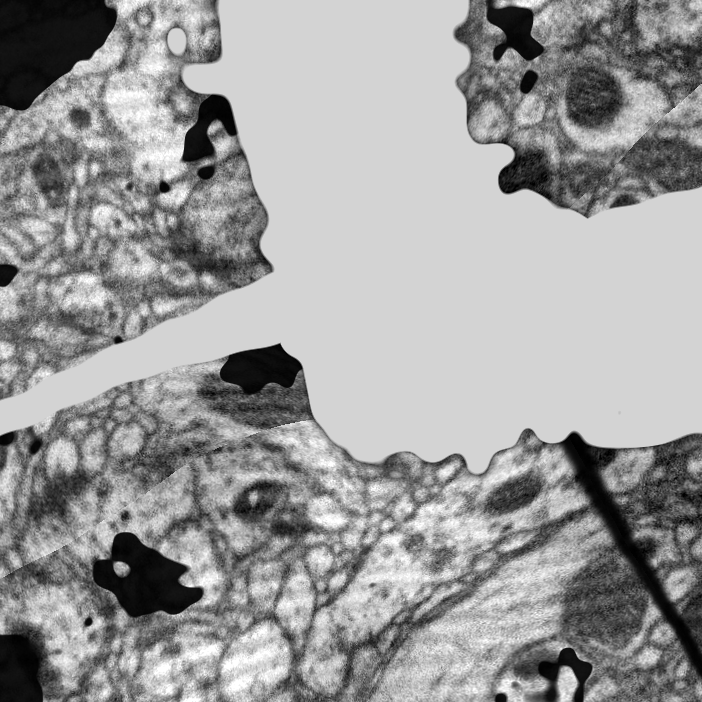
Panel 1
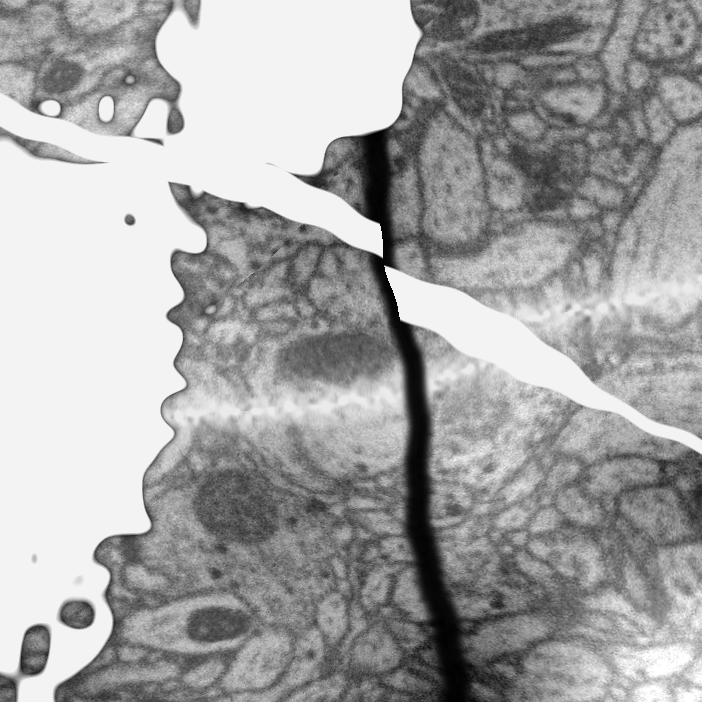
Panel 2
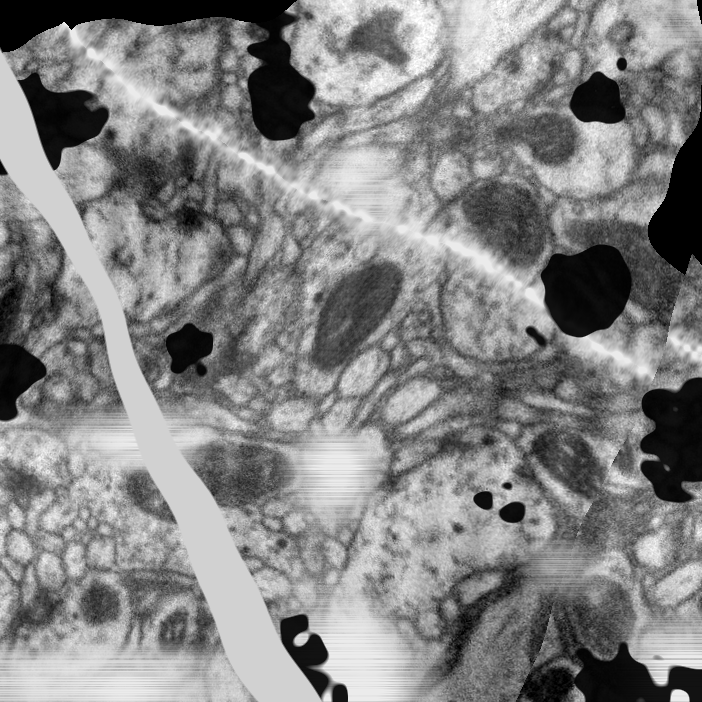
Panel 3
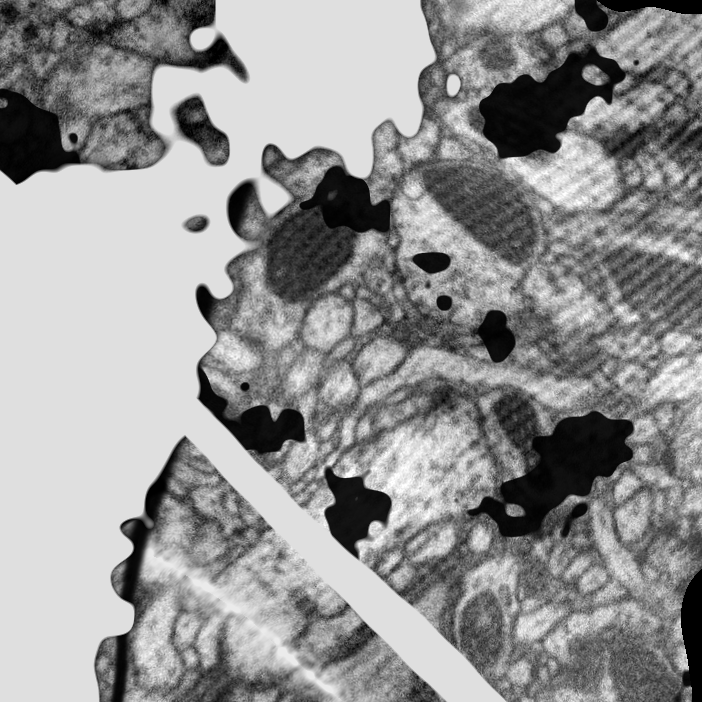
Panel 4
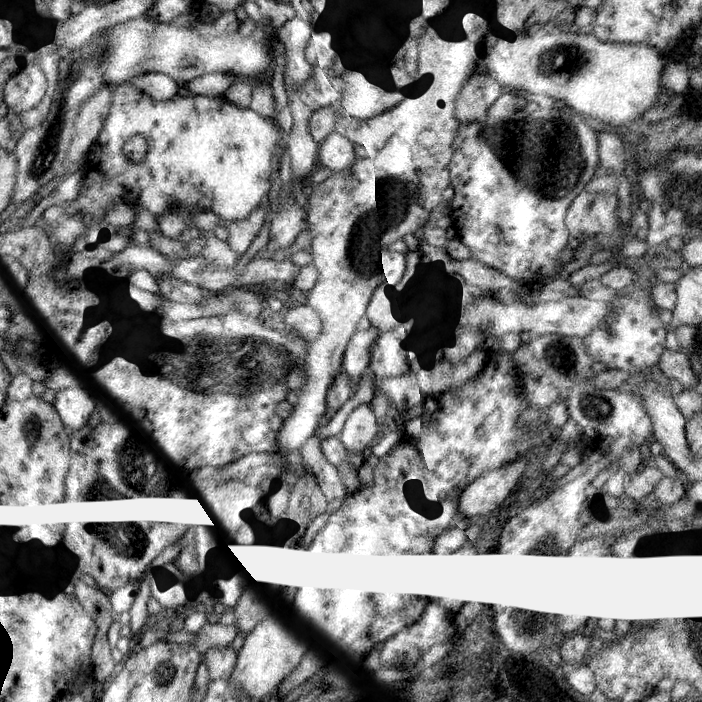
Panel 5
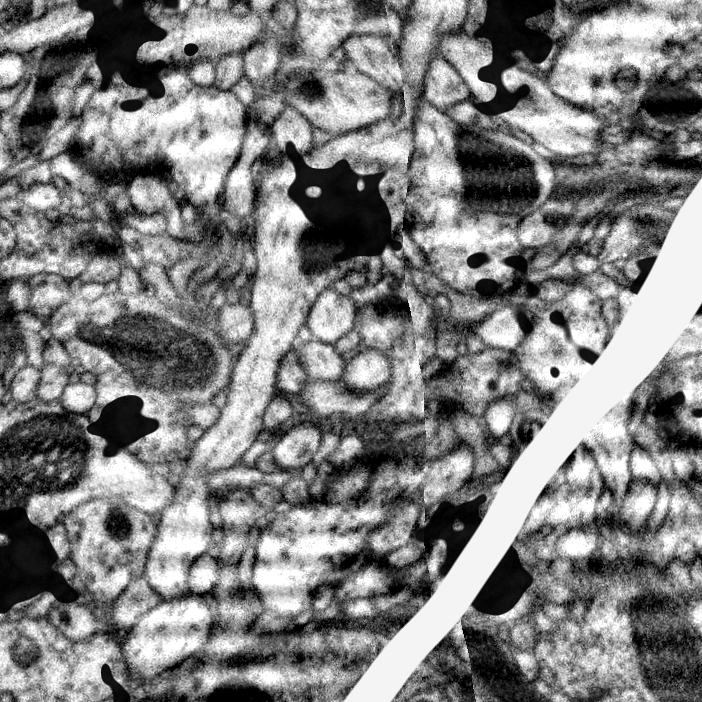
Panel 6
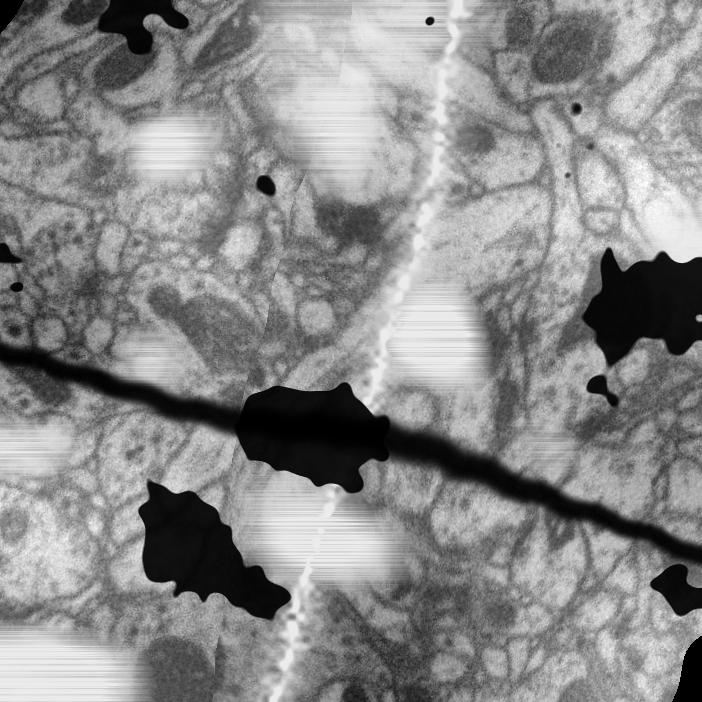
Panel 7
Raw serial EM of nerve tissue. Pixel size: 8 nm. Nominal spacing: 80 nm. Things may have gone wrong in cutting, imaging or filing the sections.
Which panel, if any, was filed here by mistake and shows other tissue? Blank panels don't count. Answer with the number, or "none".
2

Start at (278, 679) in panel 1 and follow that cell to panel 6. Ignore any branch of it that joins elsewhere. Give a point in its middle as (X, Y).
(179, 627)

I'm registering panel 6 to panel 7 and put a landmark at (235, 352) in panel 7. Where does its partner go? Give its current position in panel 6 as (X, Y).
(164, 362)

